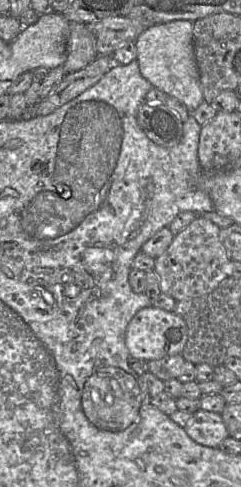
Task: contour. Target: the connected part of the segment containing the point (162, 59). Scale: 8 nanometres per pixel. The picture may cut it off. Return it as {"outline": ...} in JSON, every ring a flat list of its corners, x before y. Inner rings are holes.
{"outline":[[176,20,149,26,135,41,141,75,152,87,182,102,192,114,204,101,193,43,193,22]]}

